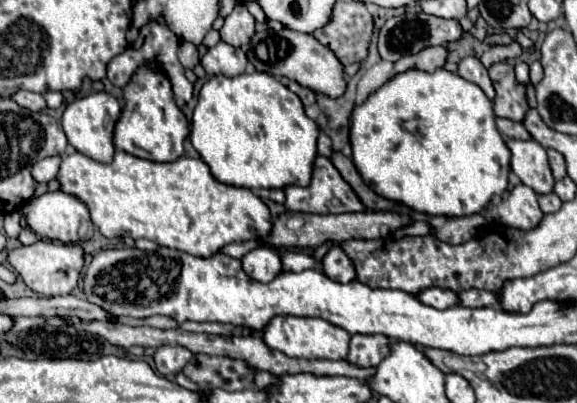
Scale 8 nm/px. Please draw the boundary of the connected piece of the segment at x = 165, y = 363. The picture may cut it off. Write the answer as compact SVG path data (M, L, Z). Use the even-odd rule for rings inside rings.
M163 345L153 355L155 367L161 375L179 373L191 357L193 357L193 353L189 349L183 349L181 345Z

